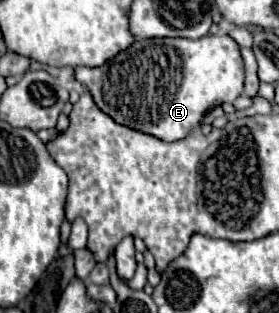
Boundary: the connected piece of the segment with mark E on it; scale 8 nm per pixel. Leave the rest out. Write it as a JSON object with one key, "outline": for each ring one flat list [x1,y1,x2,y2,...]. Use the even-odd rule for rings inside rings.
{"outline":[[206,34,198,40,174,38,174,46,168,40,142,38,104,66,76,68,74,72,76,80,92,94,94,104,114,122,164,142,186,138,200,126,206,112,224,102,234,102,244,90,244,62,238,44,228,34],[172,52,174,62,168,56],[104,80,110,80,106,94]]}

